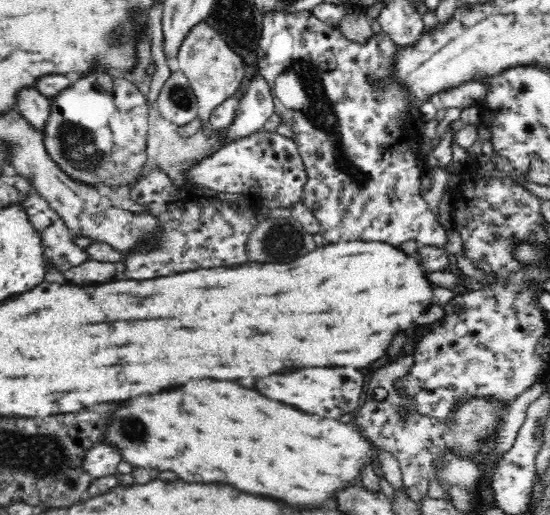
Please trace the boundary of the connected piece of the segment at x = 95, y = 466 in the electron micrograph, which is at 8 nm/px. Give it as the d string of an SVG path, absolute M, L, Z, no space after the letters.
M106 442L95 443L83 458L83 469L95 480L118 473L116 465L122 461L116 447Z

